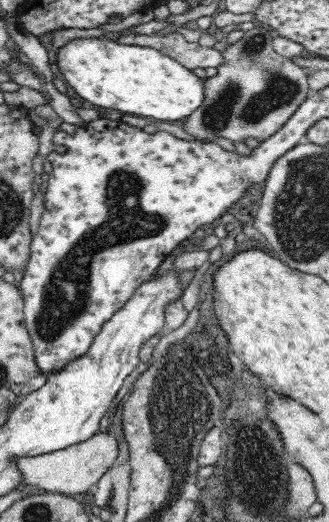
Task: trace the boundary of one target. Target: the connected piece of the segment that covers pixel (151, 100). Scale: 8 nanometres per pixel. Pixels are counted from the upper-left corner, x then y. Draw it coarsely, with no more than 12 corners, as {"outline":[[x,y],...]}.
{"outline":[[103,37],[55,51],[77,95],[161,121],[189,117],[204,79]]}

